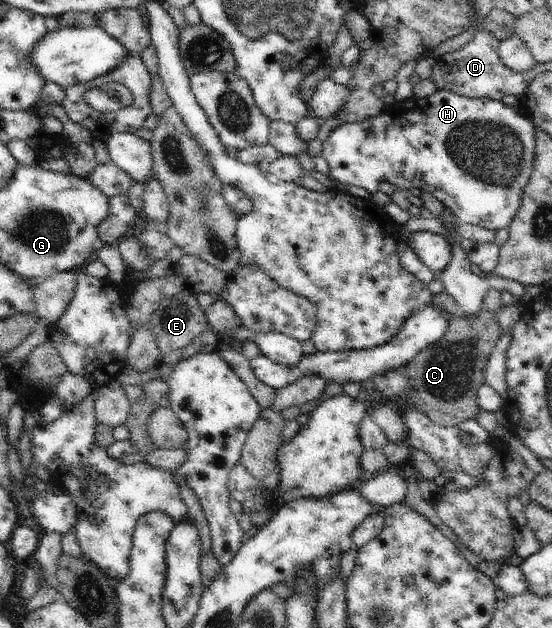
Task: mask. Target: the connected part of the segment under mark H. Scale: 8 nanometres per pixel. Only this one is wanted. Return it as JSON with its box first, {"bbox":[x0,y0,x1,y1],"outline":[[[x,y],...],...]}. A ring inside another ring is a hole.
{"bbox":[321,88,536,232],"outline":[[[444,88],[428,98],[413,96],[384,108],[376,118],[342,123],[330,132],[321,152],[328,164],[330,180],[362,188],[370,194],[379,191],[380,182],[390,182],[396,189],[417,188],[430,192],[462,224],[469,223],[494,232],[510,226],[520,208],[534,165],[536,132],[526,114],[503,101],[467,98]]]}

